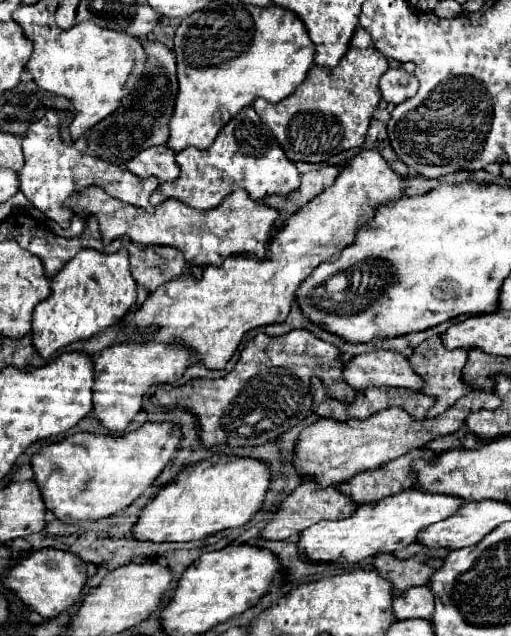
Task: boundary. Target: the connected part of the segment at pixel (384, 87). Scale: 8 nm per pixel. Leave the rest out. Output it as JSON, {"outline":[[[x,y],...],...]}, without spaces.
{"outline":[[[390,68],[380,78],[380,92],[386,102],[402,104],[404,100],[412,98],[418,90],[418,80],[414,74],[408,74],[402,68]]]}

